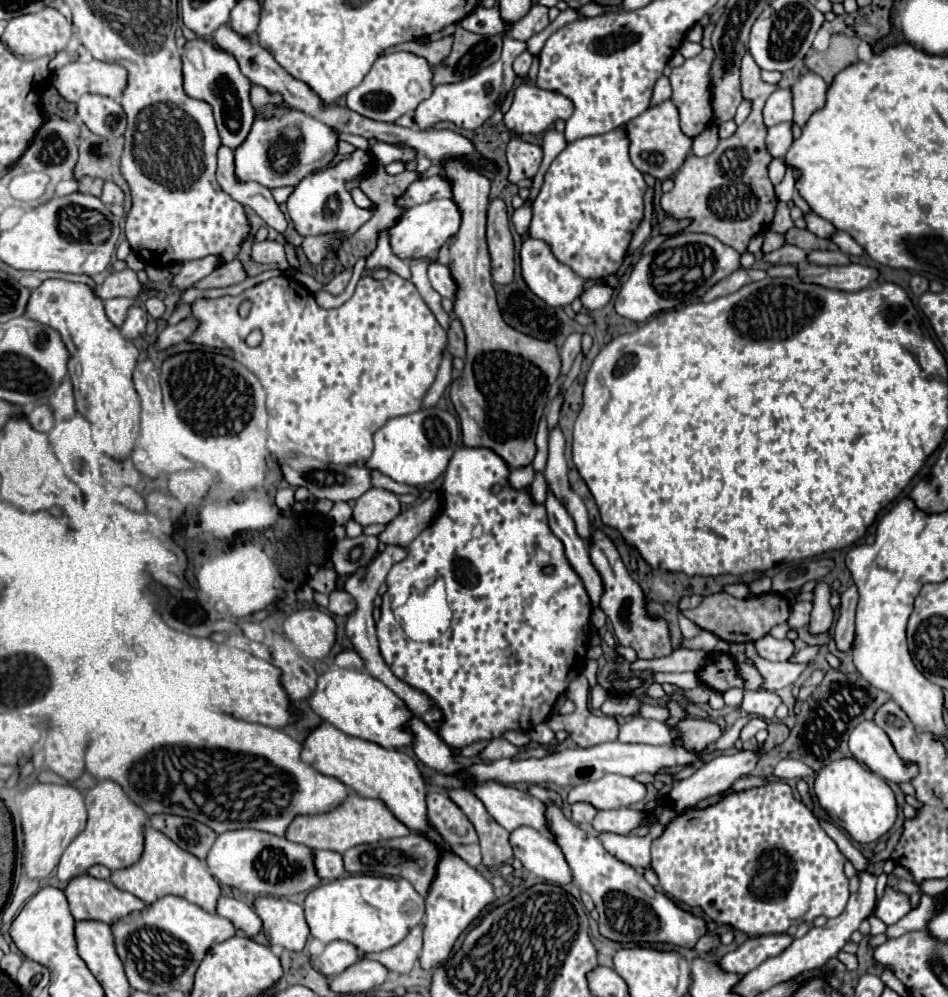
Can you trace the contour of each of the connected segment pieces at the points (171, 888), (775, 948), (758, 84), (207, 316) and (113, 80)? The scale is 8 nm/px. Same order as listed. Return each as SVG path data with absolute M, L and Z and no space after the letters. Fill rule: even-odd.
M144 826L144 852L140 860L128 868L112 872L110 882L120 890L138 896L146 904L152 904L166 894L176 894L192 904L198 904L206 912L214 912L216 900L220 896L220 886L208 872L206 864L198 860L194 854L178 848L168 836L164 836L152 826Z
M768 934L768 936L748 938L740 948L724 954L720 958L720 966L728 972L746 974L758 968L764 960L780 956L792 942L794 938L788 934Z
M750 54L744 56L742 60L742 94L746 100L752 102L752 112L750 116L744 120L742 126L738 126L738 130L726 138L720 140L720 144L716 146L716 150L704 158L698 158L694 154L690 154L686 158L686 162L682 164L682 168L676 172L674 176L674 188L666 194L662 194L660 198L660 208L674 220L690 220L688 228L684 228L682 232L706 232L714 238L718 238L722 244L732 246L734 250L738 250L740 254L746 252L748 240L762 230L768 230L768 226L772 224L774 218L774 210L776 210L776 194L774 194L774 186L768 180L766 174L766 166L770 164L772 156L766 152L764 146L764 138L766 138L766 126L762 122L762 108L764 102L768 100L768 96L776 90L774 84L766 84L761 78L761 69L756 64Z
M390 274L382 282L374 280L372 276L362 276L358 286L356 286L354 296L346 304L342 304L340 308L332 308L332 310L324 310L322 306L318 306L318 302L314 300L312 292L308 292L302 284L298 284L292 278L270 278L266 282L256 284L250 290L244 290L238 296L198 298L198 300L194 300L190 304L190 308L192 308L192 318L198 320L198 328L192 332L188 342L202 344L202 346L208 346L208 348L218 348L218 350L224 350L224 346L230 348L234 352L234 360L238 360L242 366L246 366L250 372L254 372L258 376L258 380L262 382L262 386L264 386L264 390L268 394L266 406L268 406L268 414L270 414L270 420L268 420L270 436L280 446L284 446L284 448L288 448L288 450L292 450L296 454L310 456L310 458L322 460L322 462L332 462L332 464L354 464L354 462L360 462L360 460L368 460L370 454L372 454L372 434L378 428L382 428L382 424L386 424L386 420L422 410L422 400L424 400L428 388L432 386L432 382L436 380L436 374L438 374L438 366L440 366L440 360L442 360L442 348L446 348L446 332L438 324L436 316L430 312L430 308L426 306L426 302L422 300L418 290L414 288L414 284L404 280L404 278L400 278L398 274ZM242 300L250 300L252 302L252 310L250 310L250 314L246 318L240 318L240 314L238 314L238 302L242 302ZM254 328L262 330L264 340L262 340L262 344L258 348L248 348L244 344L244 338Z
M78 60L62 66L58 74L54 74L54 84L66 102L78 102L80 96L88 92L118 100L126 86L126 70L100 60Z

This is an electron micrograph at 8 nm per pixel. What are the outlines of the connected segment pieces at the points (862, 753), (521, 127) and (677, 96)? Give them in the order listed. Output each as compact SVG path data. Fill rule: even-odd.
M872 720L854 728L850 734L850 752L858 762L868 766L868 770L896 784L912 780L918 772L914 764L902 764L886 732Z
M520 84L514 92L512 106L504 114L504 126L514 134L540 134L546 132L558 118L572 116L572 102L532 84Z
M702 50L698 56L684 60L682 66L672 68L670 84L672 84L672 102L676 104L680 112L680 128L686 136L696 138L710 122L712 122L712 110L710 110L710 96L708 96L708 70L714 60L714 50Z

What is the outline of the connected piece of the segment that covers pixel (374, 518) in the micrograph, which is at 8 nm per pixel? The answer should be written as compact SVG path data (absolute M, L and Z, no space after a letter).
M372 488L356 500L352 518L362 528L370 524L386 526L390 524L390 520L394 520L394 516L398 516L398 512L400 512L400 500L396 494L382 488Z

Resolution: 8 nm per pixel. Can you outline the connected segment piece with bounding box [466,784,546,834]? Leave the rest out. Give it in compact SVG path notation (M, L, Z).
M478 784L478 788L466 788L482 800L490 816L508 832L518 826L532 826L546 834L544 802L530 796L524 790L516 790L506 784Z

